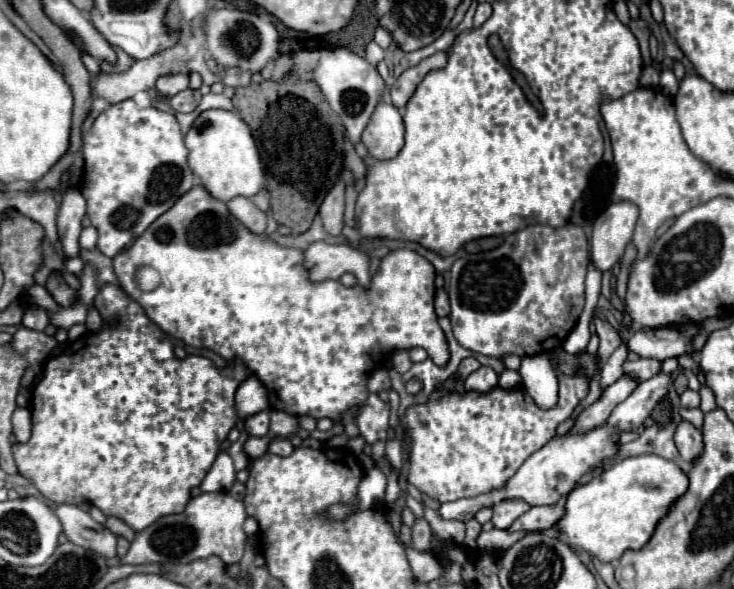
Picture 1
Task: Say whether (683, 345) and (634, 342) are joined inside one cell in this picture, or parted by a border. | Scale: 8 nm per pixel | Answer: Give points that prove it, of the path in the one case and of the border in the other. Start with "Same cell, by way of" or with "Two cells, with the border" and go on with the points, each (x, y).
Same cell, by way of (659, 347)

